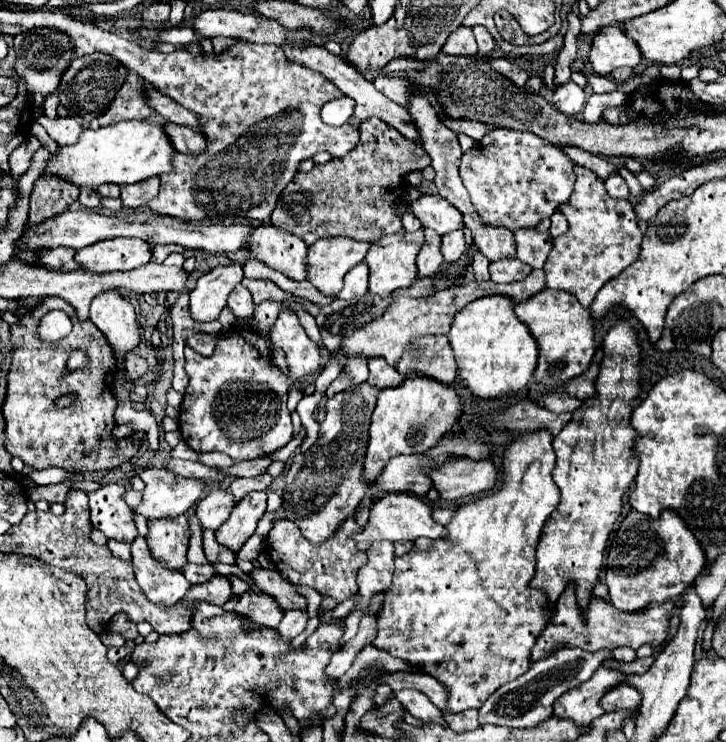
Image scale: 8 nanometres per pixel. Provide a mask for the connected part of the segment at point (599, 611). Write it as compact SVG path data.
M566 588L558 602L556 602L556 612L554 616L548 620L546 628L540 632L534 650L532 650L532 662L542 660L546 656L552 654L552 650L558 644L566 644L566 646L578 646L582 650L588 652L596 652L600 648L620 648L620 646L630 646L634 650L638 650L644 644L650 644L652 648L662 646L668 640L668 630L670 630L670 616L672 610L676 608L674 602L662 602L662 604L654 604L648 606L644 612L620 612L616 610L608 600L600 600L600 598L592 598L588 610L580 610L578 602L576 602L576 594L574 588Z

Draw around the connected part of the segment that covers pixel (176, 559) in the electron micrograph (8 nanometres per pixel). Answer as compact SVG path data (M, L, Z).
M186 516L150 520L148 528L150 534L146 540L152 558L172 572L182 572L188 562L186 552L188 552L188 538L190 538Z

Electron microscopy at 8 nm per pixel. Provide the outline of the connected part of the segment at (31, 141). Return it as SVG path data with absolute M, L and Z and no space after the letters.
M26 136L26 140L10 154L10 174L12 178L18 182L24 172L30 168L30 160L34 156L34 152L40 148L40 140L36 136Z

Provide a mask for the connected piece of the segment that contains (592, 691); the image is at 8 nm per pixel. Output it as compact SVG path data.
M600 666L592 674L590 680L564 692L556 700L554 716L572 718L578 726L590 724L594 718L604 714L604 710L600 706L600 696L604 696L604 692L608 692L608 688L614 688L616 684L622 684L622 682L626 682L624 672L620 672L616 668Z

